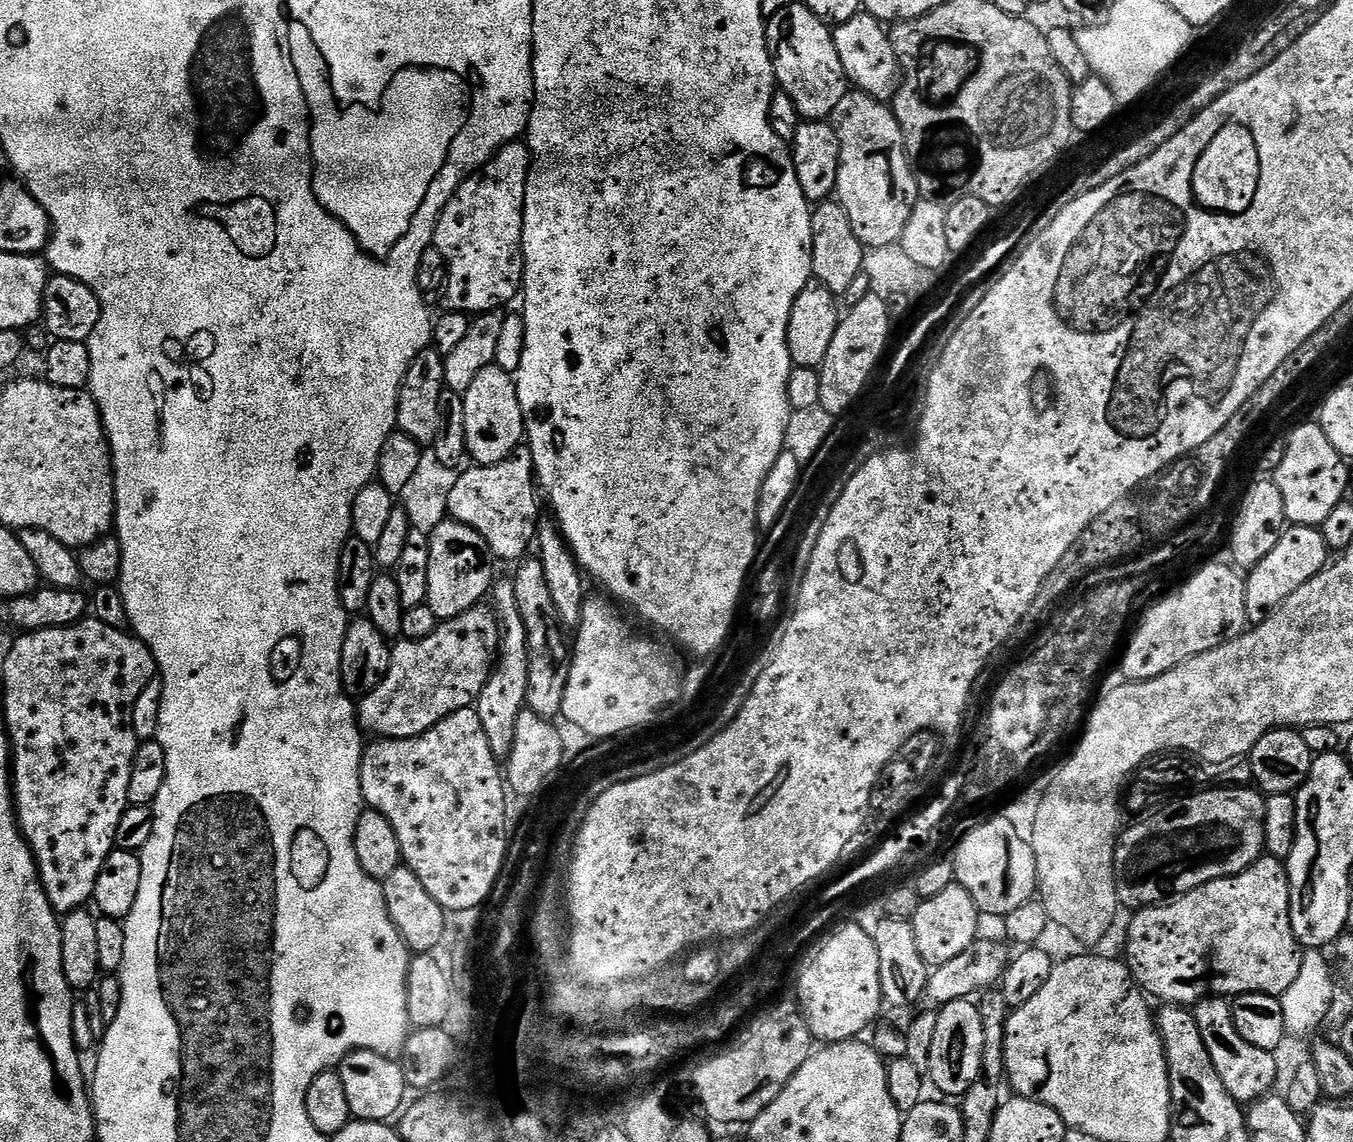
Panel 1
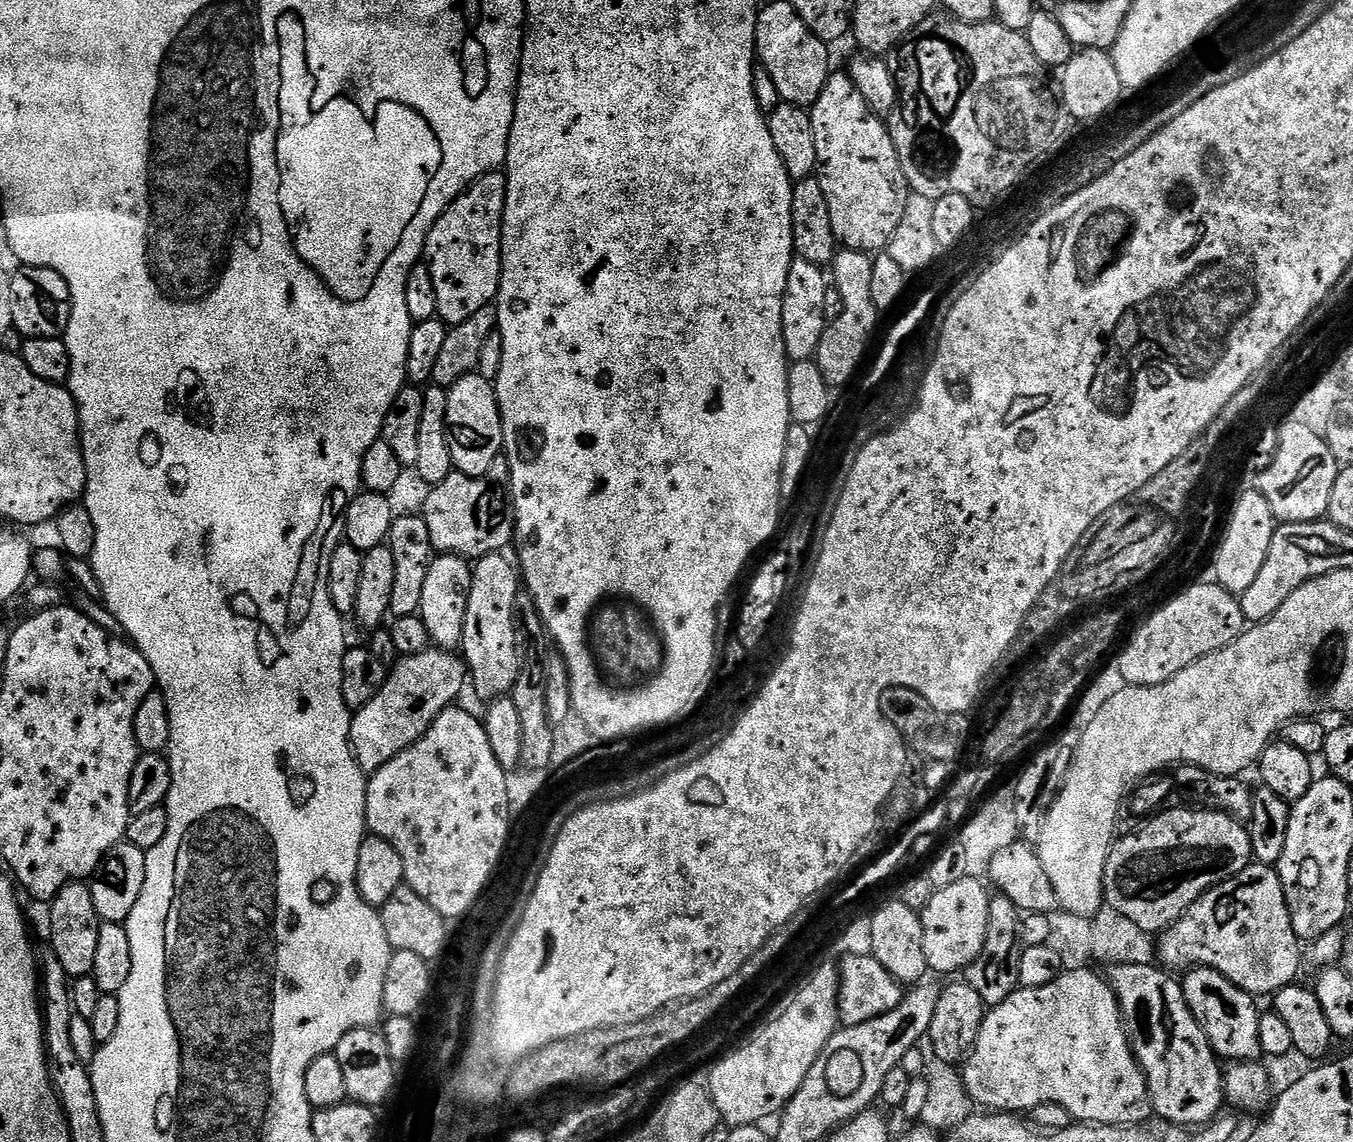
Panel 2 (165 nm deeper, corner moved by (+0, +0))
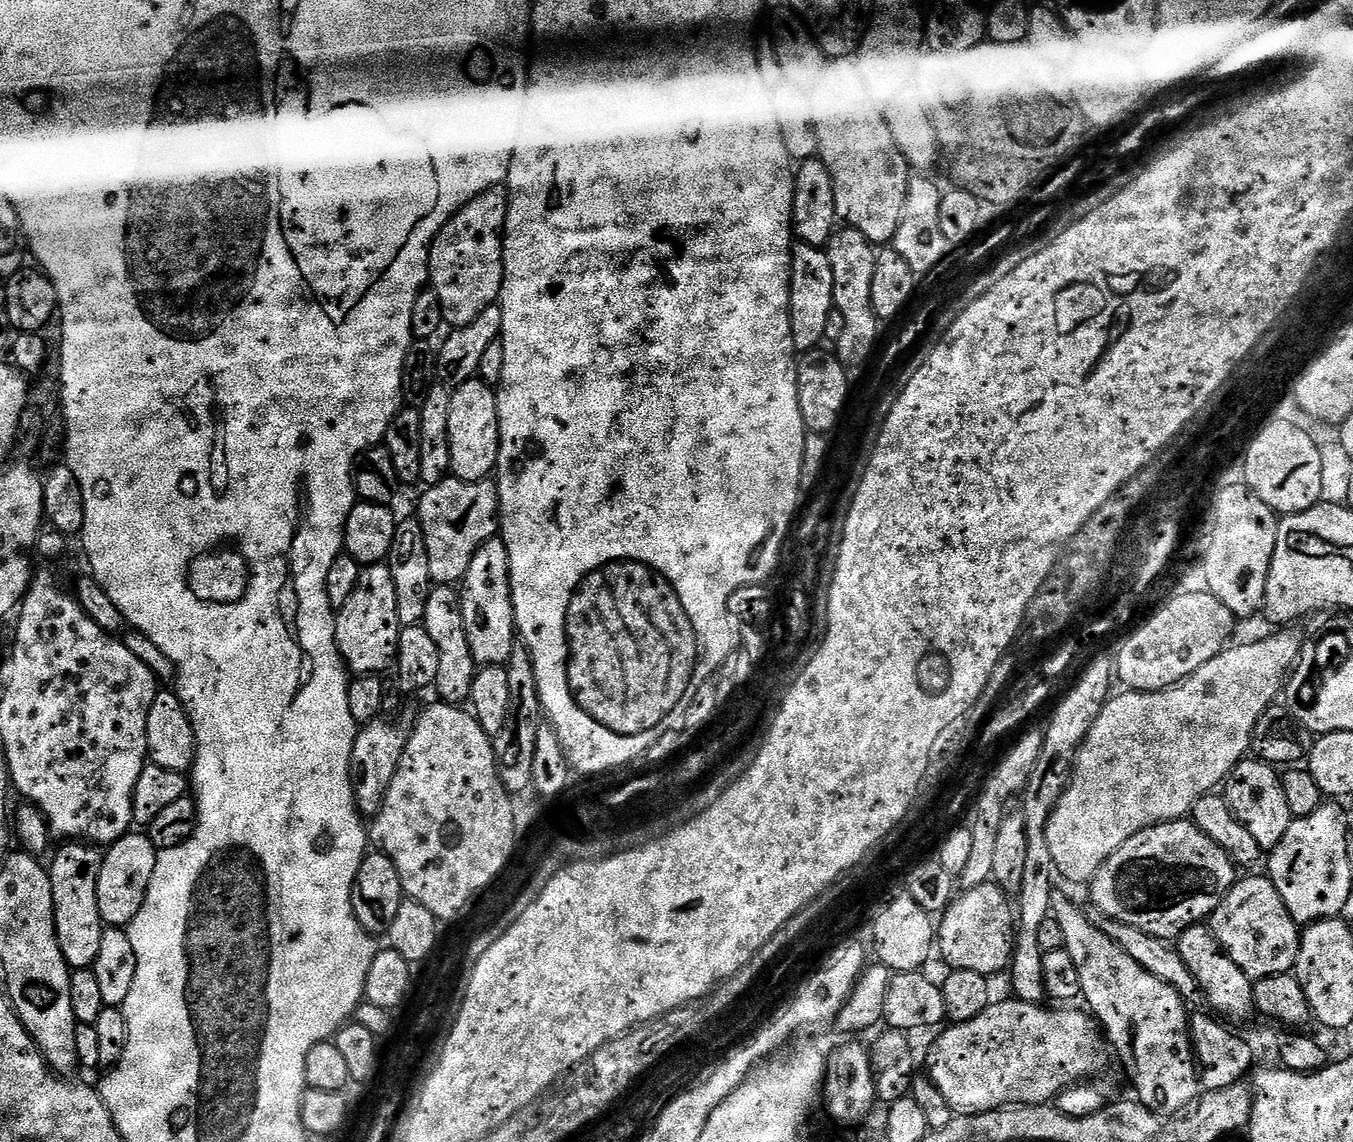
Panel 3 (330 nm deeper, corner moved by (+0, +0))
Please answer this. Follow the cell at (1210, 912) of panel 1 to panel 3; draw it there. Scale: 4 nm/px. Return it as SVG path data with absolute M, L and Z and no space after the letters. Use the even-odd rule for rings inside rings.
M1267 875L1237 879L1223 902L1212 912L1210 927L1216 941L1224 947L1224 953L1253 982L1278 974L1289 974L1295 969L1302 928L1290 910L1286 910L1286 902L1282 902Z

